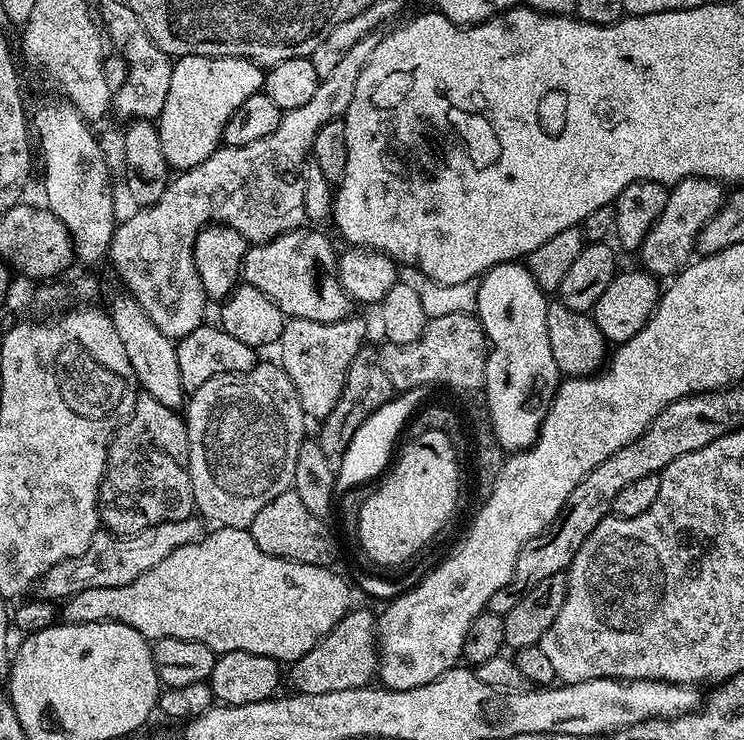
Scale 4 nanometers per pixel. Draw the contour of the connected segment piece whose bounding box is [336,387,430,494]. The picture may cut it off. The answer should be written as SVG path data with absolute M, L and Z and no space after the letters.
M414 387L410 391L401 392L362 422L362 426L355 431L354 437L351 438L350 446L339 457L336 480L337 493L344 493L360 484L371 483L389 467L394 456L396 448L394 444L398 440L398 435L401 434L406 422L411 421L424 402L422 400L426 399L428 394L430 394L429 387Z

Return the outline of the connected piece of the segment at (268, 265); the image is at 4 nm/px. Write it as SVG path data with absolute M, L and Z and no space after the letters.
M301 226L292 232L283 232L281 236L275 236L273 240L256 242L249 247L244 256L242 280L245 284L253 284L271 297L283 310L285 317L297 320L313 320L314 322L338 322L347 320L354 312L354 301L346 294L346 290L340 284L338 271L338 248L335 248L326 237L312 226Z

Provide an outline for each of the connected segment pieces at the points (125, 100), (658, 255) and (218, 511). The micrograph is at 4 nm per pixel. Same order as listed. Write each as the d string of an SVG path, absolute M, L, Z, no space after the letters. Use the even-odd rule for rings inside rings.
M121 5L116 9L116 16L124 16L124 36L120 36L120 32L111 32L110 36L117 47L127 48L128 74L126 82L113 93L113 113L116 112L120 117L126 118L125 120L157 119L162 107L165 106L166 96L170 90L173 59L169 53L151 42L142 48L138 47L143 44L145 37L140 20L132 9ZM128 32L132 32L132 36L128 36Z
M688 176L671 185L668 201L660 219L654 222L650 234L638 249L638 256L645 269L657 278L671 277L693 259L696 252L696 238L710 218L722 207L726 199L725 185L718 180L708 180L704 176Z
M258 362L245 372L227 372L202 382L187 397L186 423L188 426L188 453L190 454L190 478L194 490L195 511L205 521L226 528L248 528L254 522L258 510L274 502L278 494L292 488L294 466L298 466L298 452L306 439L306 417L294 382L279 363Z

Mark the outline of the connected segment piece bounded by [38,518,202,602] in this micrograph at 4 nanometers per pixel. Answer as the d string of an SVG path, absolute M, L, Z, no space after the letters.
M196 518L175 520L160 524L156 528L135 532L132 536L113 534L107 530L101 531L93 538L86 554L78 558L60 560L49 572L45 572L40 577L39 595L56 602L61 598L71 596L73 592L90 590L90 586L106 586L107 588L126 586L134 582L134 578L146 574L146 570L158 566L158 562L162 562L166 554L178 550L178 546L186 546L190 542L199 540L202 535L199 523L201 524L201 521Z

